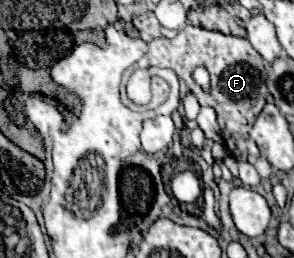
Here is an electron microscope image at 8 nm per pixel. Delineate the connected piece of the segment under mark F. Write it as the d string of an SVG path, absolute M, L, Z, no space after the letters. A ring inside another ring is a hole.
M186 25L172 39L158 37L158 39L150 41L146 57L152 67L168 67L168 69L176 71L176 75L186 81L188 89L198 95L200 105L208 105L208 107L216 109L220 133L222 133L224 145L228 147L232 157L246 159L248 163L256 163L260 153L258 153L256 143L248 137L248 131L266 103L266 95L268 95L266 73L268 71L266 71L262 55L250 45L248 39ZM196 67L208 69L210 91L204 91L202 87L198 87L194 83L192 71Z

